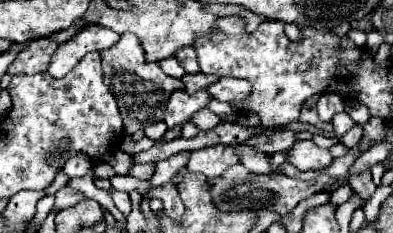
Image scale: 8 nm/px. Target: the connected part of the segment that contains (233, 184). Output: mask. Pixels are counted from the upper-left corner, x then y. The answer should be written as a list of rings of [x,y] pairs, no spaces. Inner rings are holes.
[[[237,164],[231,166],[223,176],[215,178],[209,182],[213,186],[211,194],[213,194],[213,202],[219,210],[223,212],[233,212],[233,210],[273,210],[281,216],[287,216],[301,200],[317,194],[317,192],[331,192],[339,186],[337,178],[321,174],[321,178],[313,180],[313,182],[301,182],[301,180],[293,180],[287,178],[283,174],[253,174],[249,172],[245,166]]]

